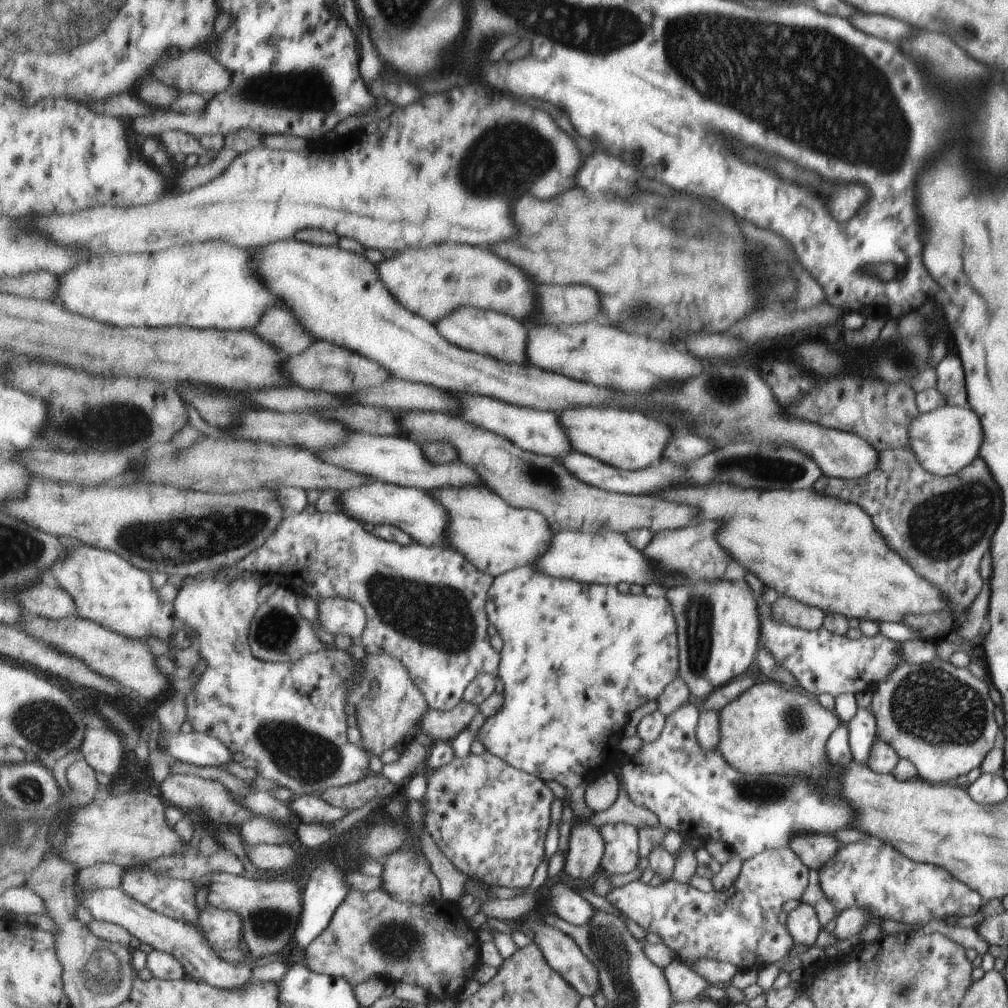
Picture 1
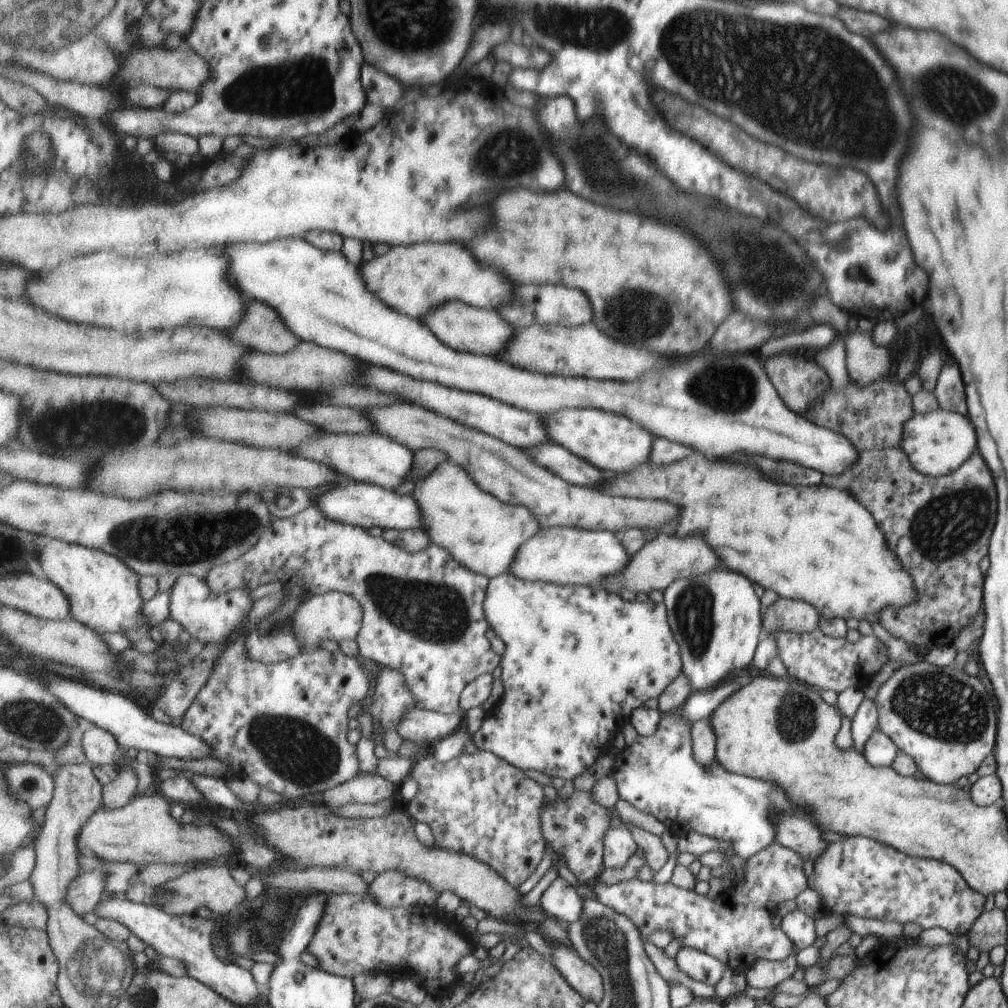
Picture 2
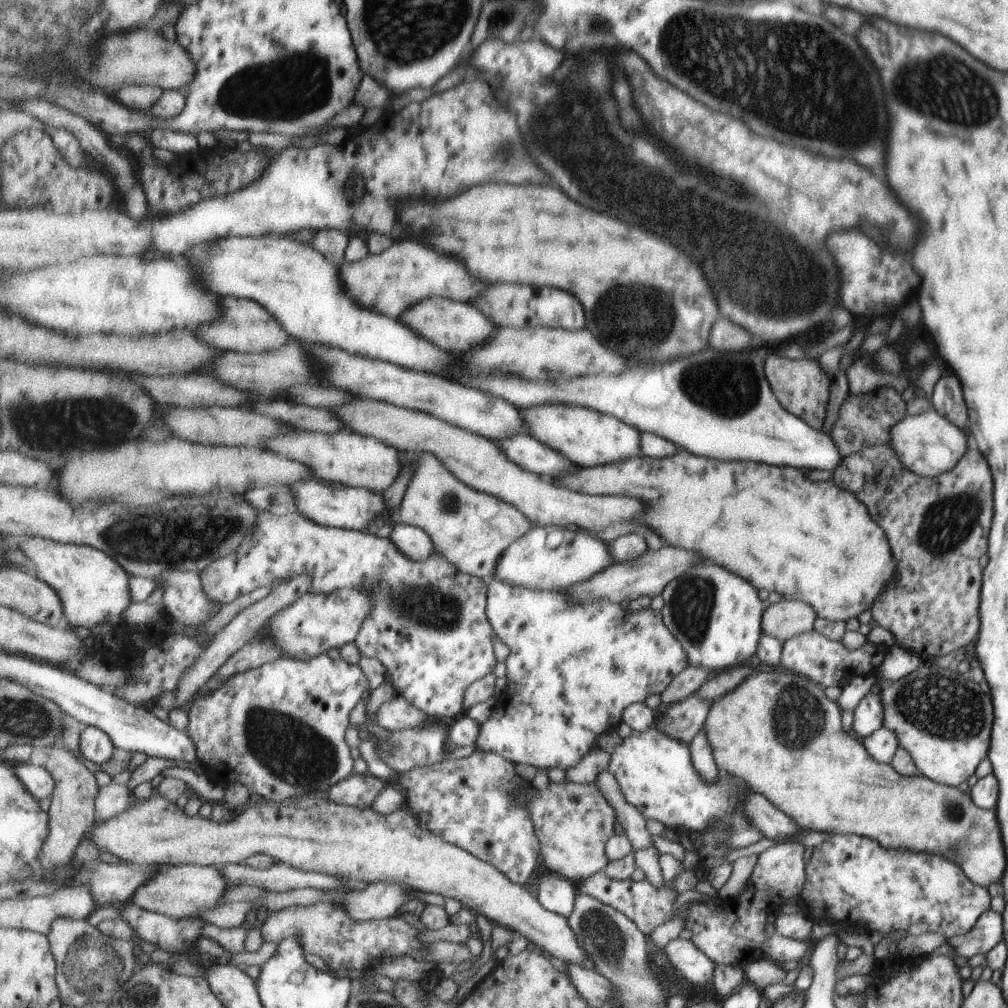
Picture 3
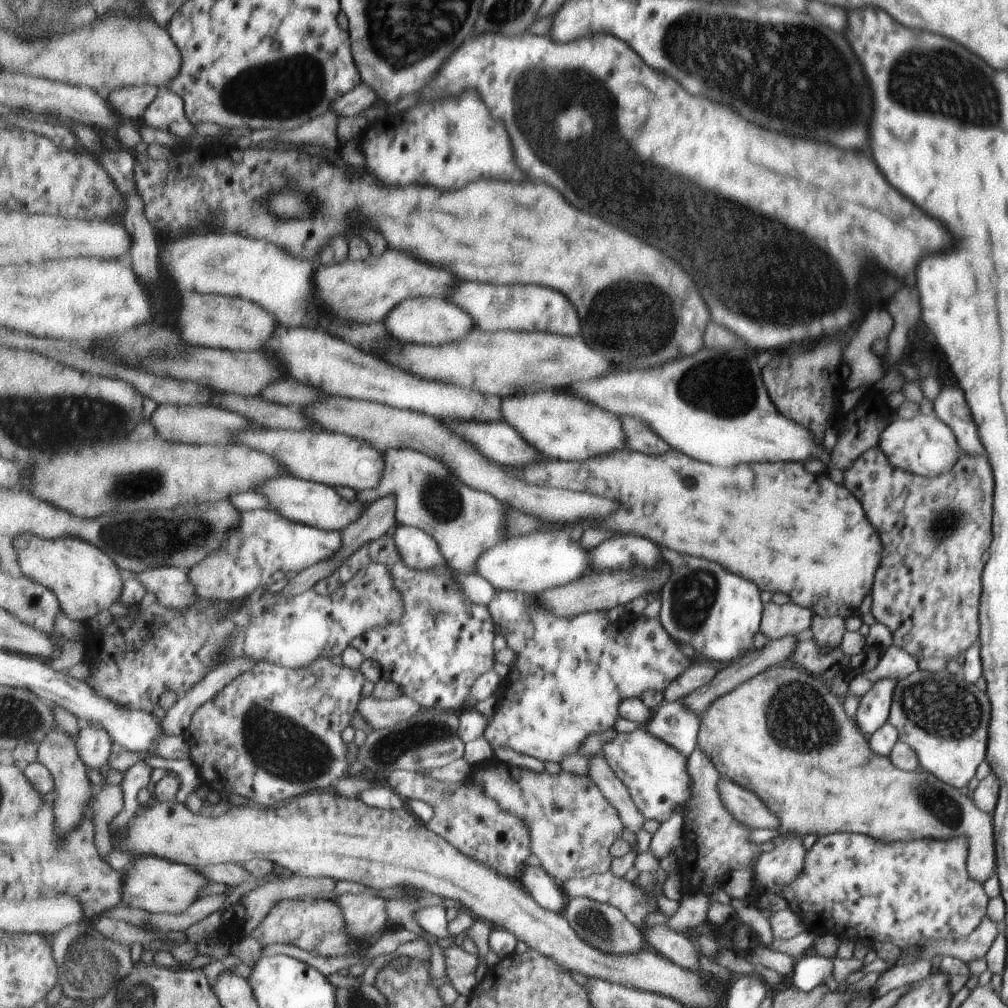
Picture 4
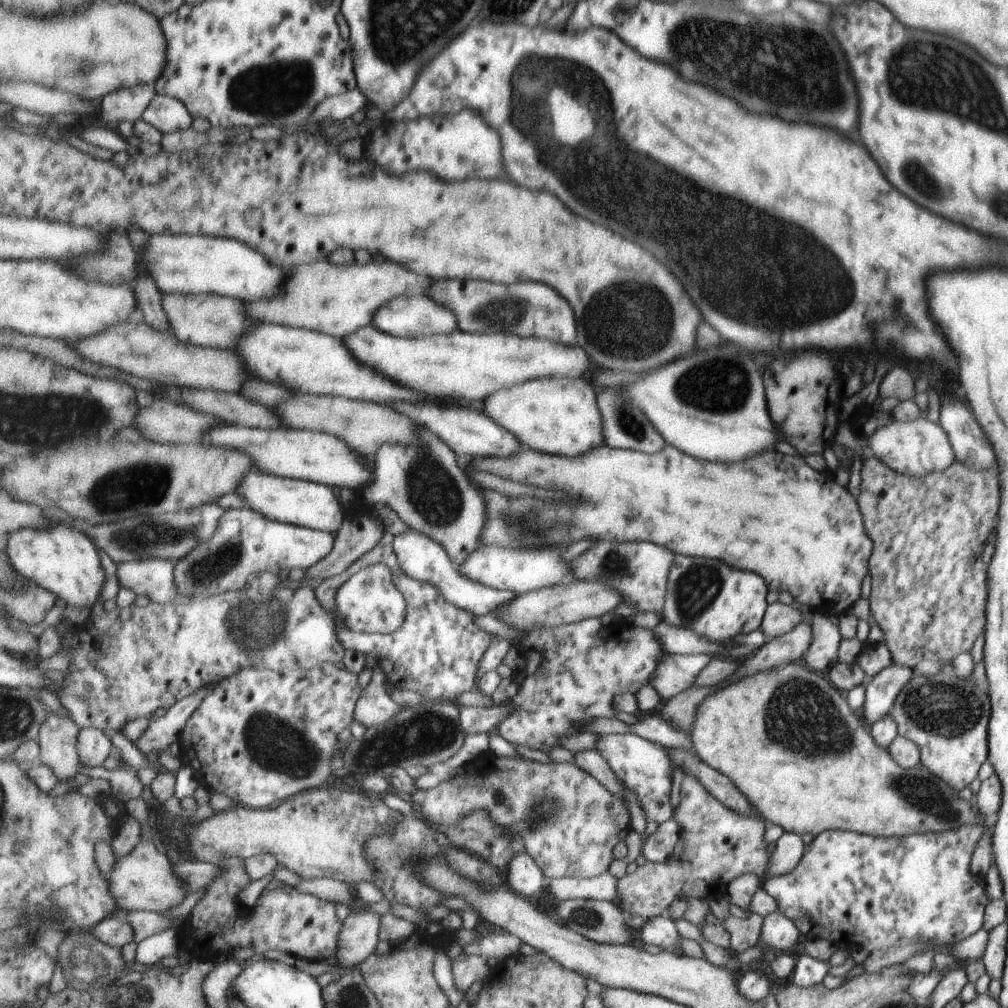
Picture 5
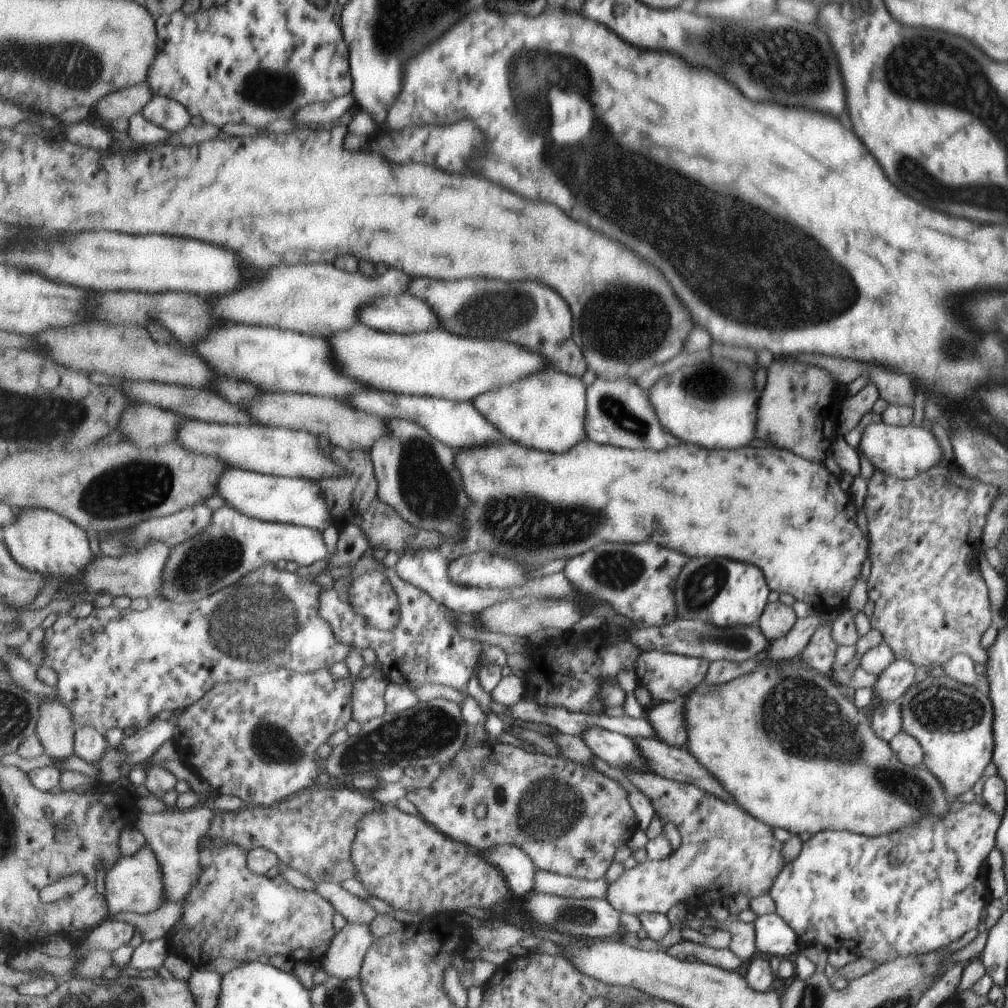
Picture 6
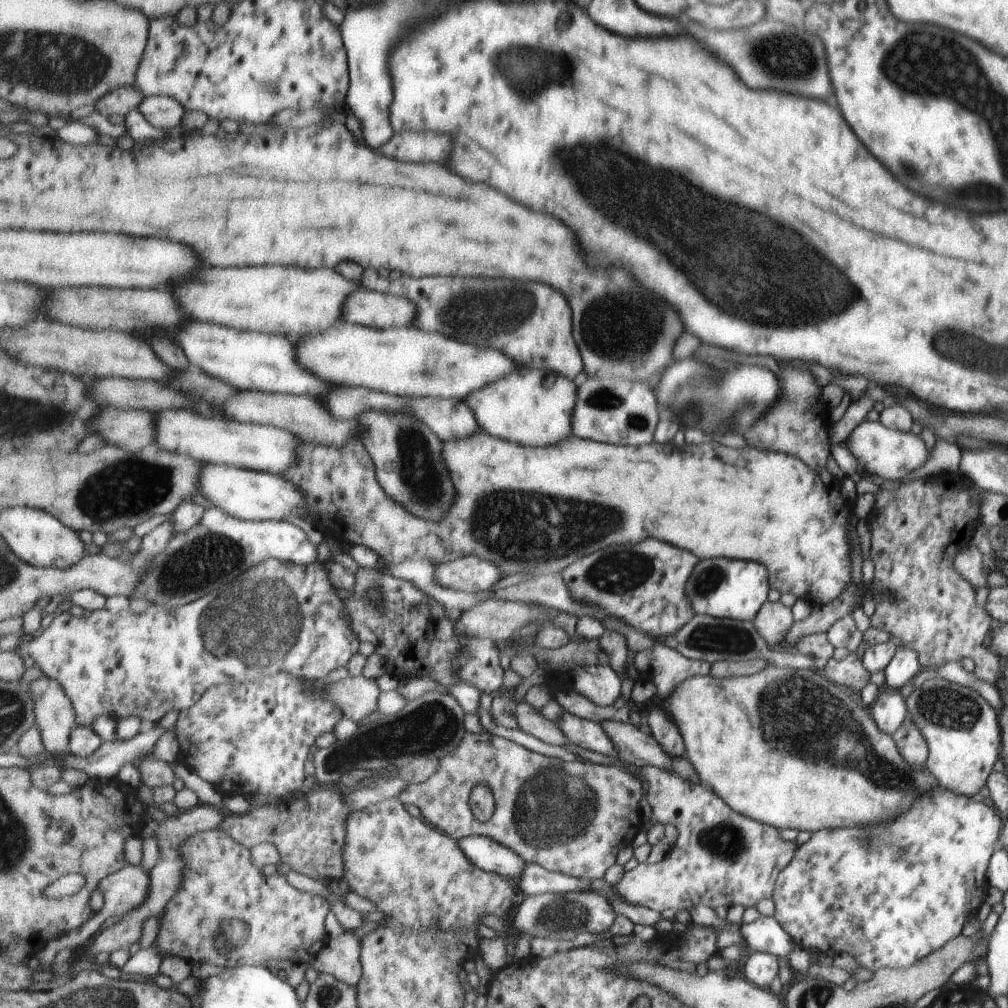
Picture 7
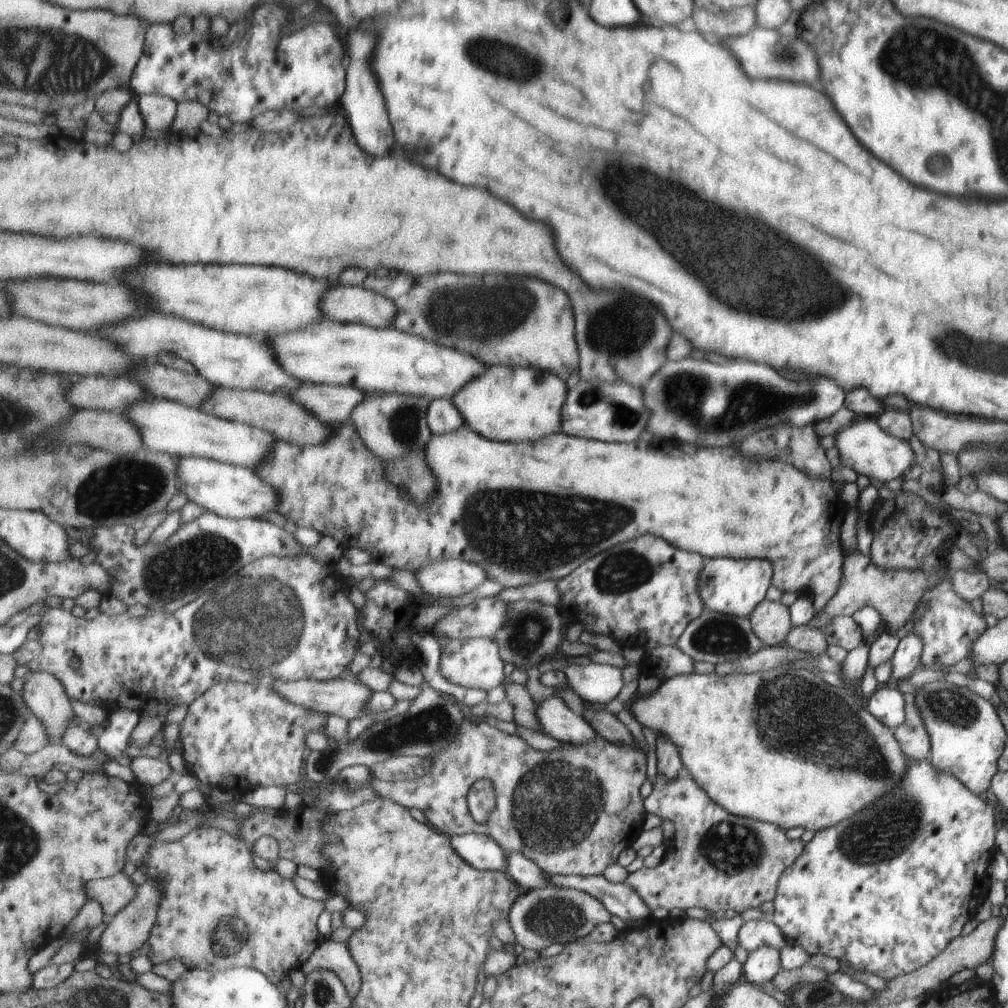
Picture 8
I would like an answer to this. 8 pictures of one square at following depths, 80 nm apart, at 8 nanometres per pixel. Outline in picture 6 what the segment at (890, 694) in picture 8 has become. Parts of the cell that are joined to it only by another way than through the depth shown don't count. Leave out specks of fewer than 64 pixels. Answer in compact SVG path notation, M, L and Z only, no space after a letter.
M899 701L875 703L869 710L869 713L875 732L881 739L886 739L889 742L903 728L901 704Z

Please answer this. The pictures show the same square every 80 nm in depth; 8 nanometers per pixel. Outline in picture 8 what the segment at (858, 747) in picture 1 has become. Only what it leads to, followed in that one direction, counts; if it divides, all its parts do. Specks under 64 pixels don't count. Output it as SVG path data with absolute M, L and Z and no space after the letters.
M910 631L898 644L892 663L891 684L896 681L907 679L913 676L914 671L921 665L922 638Z

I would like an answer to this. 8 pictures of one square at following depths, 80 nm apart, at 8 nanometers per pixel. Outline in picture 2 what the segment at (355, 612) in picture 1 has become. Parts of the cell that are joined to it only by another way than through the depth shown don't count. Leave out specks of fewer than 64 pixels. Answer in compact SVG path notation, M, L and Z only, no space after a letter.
M333 591L322 596L309 596L294 610L294 635L307 648L317 647L326 640L342 644L344 640L358 640L365 622L365 609L352 594Z

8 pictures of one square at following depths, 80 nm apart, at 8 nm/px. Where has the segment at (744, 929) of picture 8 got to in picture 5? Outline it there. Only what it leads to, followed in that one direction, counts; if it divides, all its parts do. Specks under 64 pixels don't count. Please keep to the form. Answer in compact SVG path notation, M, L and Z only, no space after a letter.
M780 911L769 913L762 919L760 941L762 947L774 948L777 952L792 950L801 938L801 930Z

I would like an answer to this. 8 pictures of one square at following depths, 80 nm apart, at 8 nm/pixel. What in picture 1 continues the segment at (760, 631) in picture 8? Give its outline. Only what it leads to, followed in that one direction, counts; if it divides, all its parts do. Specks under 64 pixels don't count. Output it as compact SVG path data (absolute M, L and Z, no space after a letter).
M780 595L768 609L778 622L795 625L796 628L816 631L823 627L827 614L820 608L802 604L798 600L792 600L788 596Z

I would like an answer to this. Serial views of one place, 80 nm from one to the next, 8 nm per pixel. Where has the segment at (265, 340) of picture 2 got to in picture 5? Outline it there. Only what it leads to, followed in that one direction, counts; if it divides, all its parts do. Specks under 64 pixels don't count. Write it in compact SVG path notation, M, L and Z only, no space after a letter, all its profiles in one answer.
M168 294L164 296L164 308L168 308L170 322L180 340L198 344L198 346L214 346L214 348L230 348L236 338L254 326L254 320L244 316L242 300L208 296L208 294Z

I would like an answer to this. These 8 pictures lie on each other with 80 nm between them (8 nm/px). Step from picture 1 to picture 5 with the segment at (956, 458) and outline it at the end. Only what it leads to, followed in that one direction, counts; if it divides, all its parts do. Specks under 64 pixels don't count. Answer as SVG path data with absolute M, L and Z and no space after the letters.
M921 416L880 426L872 436L867 437L867 452L894 472L909 477L923 477L934 471L943 471L955 461L955 451L947 432L939 424Z

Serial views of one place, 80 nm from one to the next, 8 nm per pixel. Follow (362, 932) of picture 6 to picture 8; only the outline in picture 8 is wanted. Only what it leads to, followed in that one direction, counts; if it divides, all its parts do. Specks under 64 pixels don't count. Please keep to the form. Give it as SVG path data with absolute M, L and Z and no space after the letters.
M324 939L320 948L312 954L312 959L303 964L302 970L306 974L316 972L316 970L336 972L354 999L363 988L362 970L350 948L349 941L331 942Z

